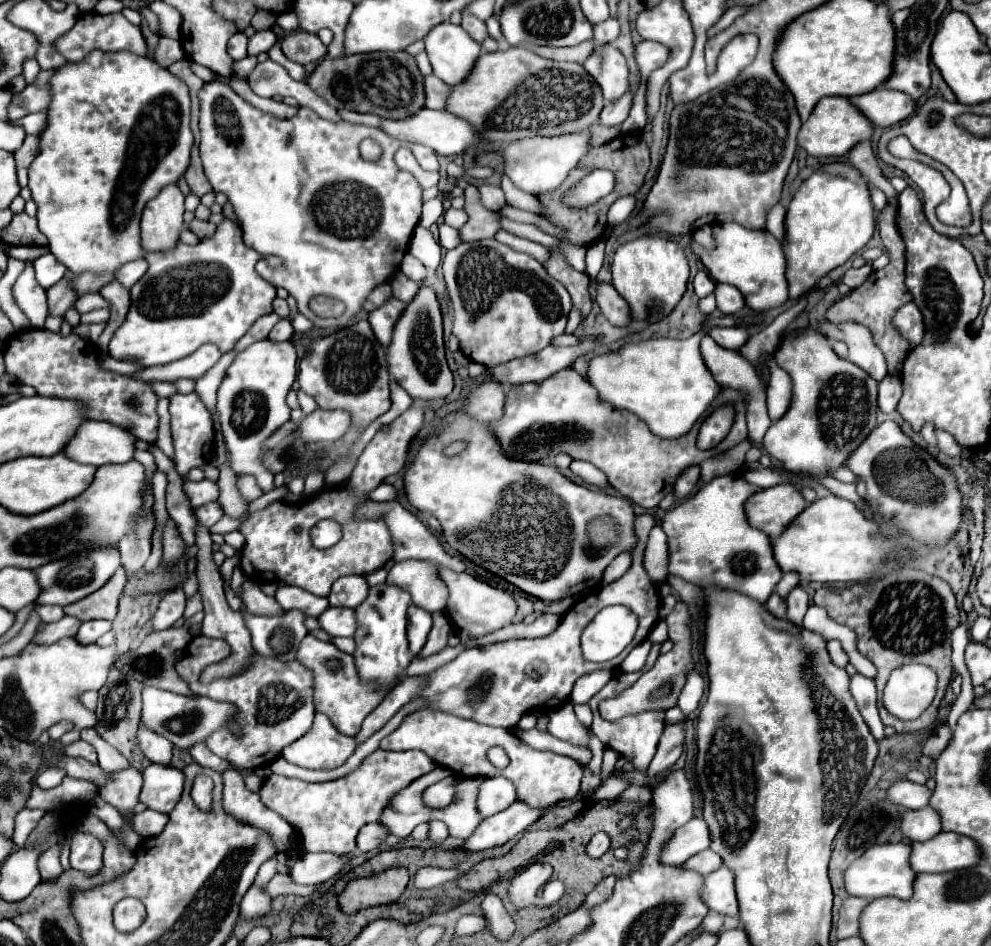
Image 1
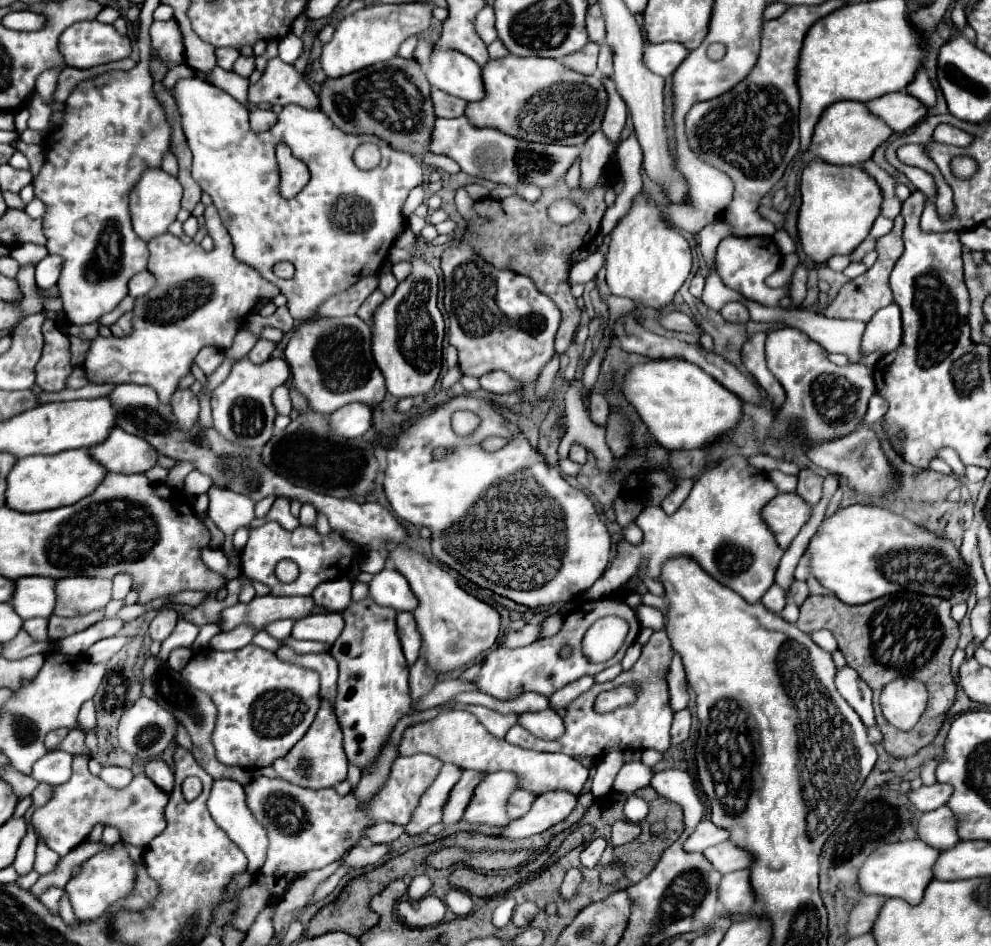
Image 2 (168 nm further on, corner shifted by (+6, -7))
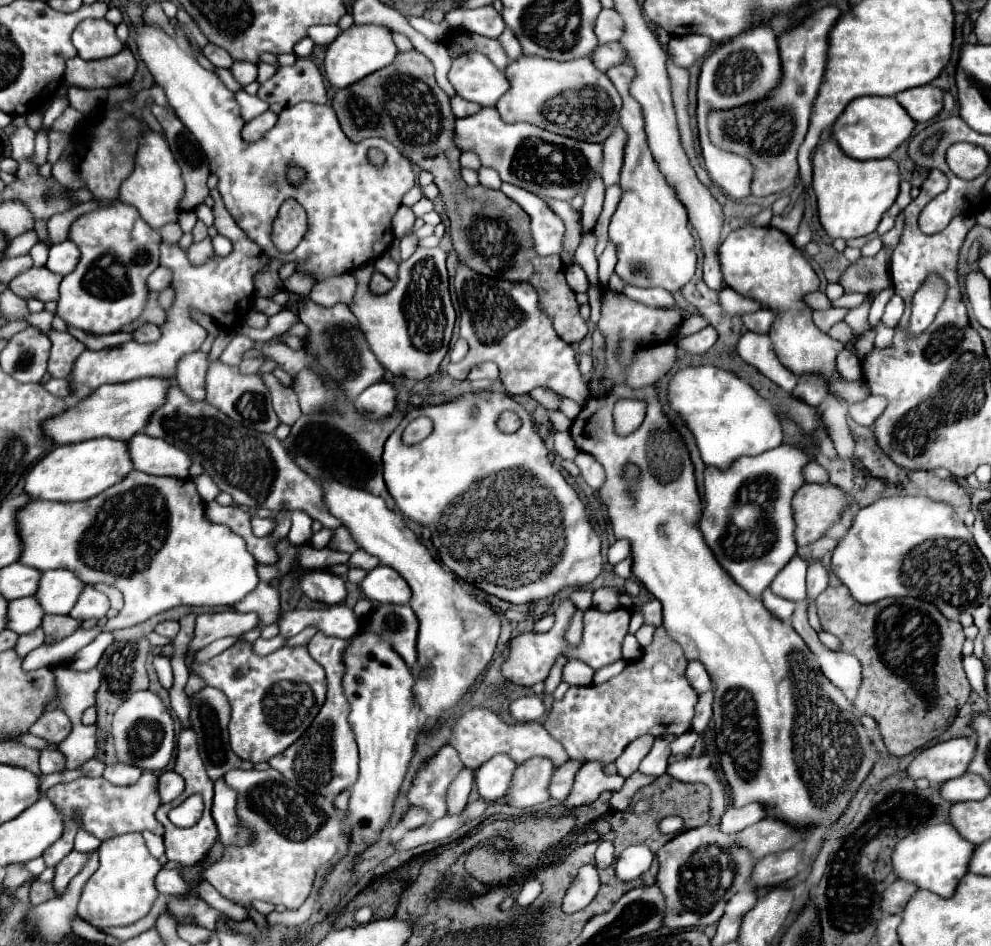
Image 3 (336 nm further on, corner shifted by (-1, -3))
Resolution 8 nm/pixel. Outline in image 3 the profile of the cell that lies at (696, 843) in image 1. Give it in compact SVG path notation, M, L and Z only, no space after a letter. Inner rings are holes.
M749 803L745 807L741 807L741 809L729 807L723 813L721 821L719 821L719 829L723 833L729 833L731 835L731 833L737 833L737 831L741 831L741 829L745 829L745 827L761 821L765 815L767 815L765 813L765 807L763 805L757 805L757 803Z

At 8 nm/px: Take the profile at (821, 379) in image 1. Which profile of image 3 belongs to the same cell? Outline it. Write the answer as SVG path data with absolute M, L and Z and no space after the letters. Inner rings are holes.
M741 227L737 231L731 231L729 237L721 243L719 261L725 283L731 289L739 291L745 297L753 297L781 313L781 317L773 323L773 329L769 331L773 349L781 365L785 365L797 377L805 373L829 375L829 393L847 403L859 403L871 395L865 379L847 381L839 375L835 357L843 349L843 343L833 341L811 321L811 309L803 303L803 295L819 289L819 277L811 269L807 257L793 247L789 235L777 231L775 227Z

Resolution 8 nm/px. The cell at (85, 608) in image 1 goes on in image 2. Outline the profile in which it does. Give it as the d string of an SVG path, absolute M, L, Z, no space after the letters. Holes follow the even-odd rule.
M94 611L94 613L88 613L88 615L82 615L82 617L72 617L72 619L66 619L66 617L56 617L52 615L48 619L48 639L50 641L60 641L68 635L74 635L78 631L84 631L88 629L90 625L94 625L96 621L100 621L104 617L104 611Z

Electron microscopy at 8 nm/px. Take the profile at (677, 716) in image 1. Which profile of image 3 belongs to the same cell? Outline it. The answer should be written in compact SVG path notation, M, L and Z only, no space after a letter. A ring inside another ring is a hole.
M689 661L687 665L687 671L685 671L689 683L693 685L695 693L705 693L705 691L711 691L711 681L709 681L709 675L705 673L705 667L699 663L699 661Z

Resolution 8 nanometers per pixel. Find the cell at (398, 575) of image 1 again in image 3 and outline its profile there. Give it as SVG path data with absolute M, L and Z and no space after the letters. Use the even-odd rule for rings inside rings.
M379 565L367 573L361 583L361 589L367 599L377 603L405 605L411 601L411 589L405 579L391 567Z

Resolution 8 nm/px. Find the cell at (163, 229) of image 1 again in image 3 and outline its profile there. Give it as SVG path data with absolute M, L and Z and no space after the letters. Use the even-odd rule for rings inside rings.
M147 131L141 137L135 169L121 185L121 201L135 205L145 223L149 223L153 229L161 229L163 225L177 221L179 203L183 195L185 195L185 183L181 177L181 167L177 165L167 141L159 133Z

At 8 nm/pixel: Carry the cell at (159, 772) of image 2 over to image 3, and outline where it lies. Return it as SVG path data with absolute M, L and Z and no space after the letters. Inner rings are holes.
M163 771L159 775L159 795L161 795L161 801L173 801L175 797L179 797L185 789L185 781L179 773L175 771Z

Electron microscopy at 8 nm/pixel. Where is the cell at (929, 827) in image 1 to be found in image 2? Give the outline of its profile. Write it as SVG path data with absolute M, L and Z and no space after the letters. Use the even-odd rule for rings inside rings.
M940 807L936 811L924 813L918 821L918 837L926 841L928 845L934 845L940 851L952 849L960 843L958 831L956 831L956 817L950 807Z

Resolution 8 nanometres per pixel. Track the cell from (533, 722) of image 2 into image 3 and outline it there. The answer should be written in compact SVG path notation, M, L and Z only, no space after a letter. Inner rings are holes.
M527 695L511 701L509 705L509 715L517 723L529 723L529 721L541 721L545 715L545 705L541 697L537 695Z

